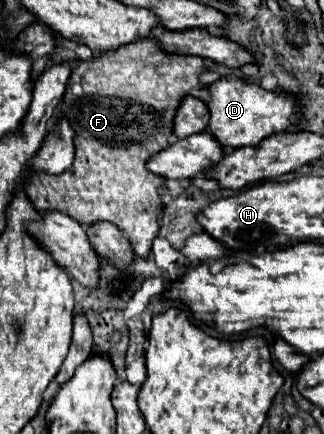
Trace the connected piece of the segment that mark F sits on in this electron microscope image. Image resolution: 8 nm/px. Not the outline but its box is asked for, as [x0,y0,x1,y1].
[27,38,205,258]

